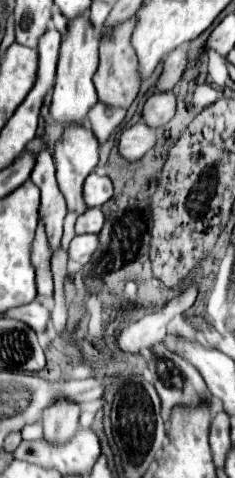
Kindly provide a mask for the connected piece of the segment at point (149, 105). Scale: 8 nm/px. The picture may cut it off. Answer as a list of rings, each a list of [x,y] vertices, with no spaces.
[[[155,92],[143,106],[143,122],[151,128],[159,128],[173,118],[175,106],[173,92]]]

